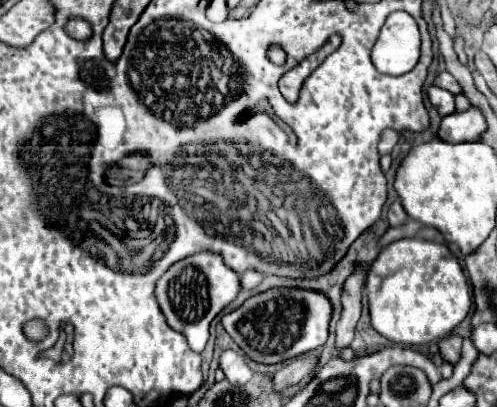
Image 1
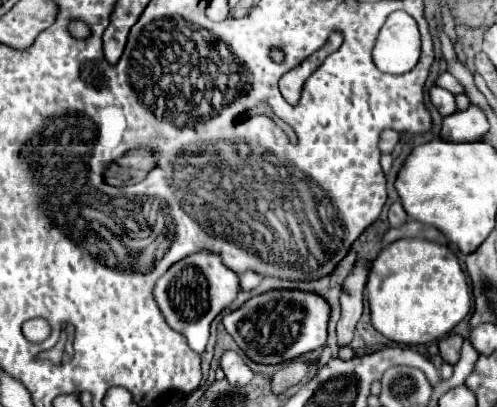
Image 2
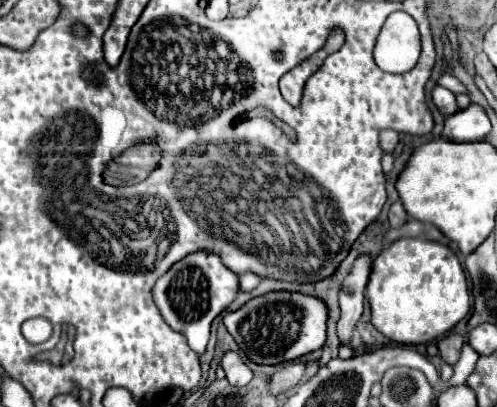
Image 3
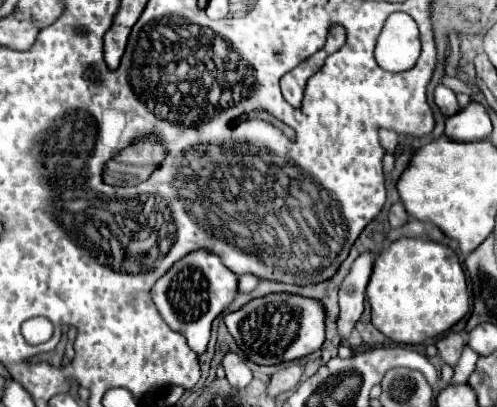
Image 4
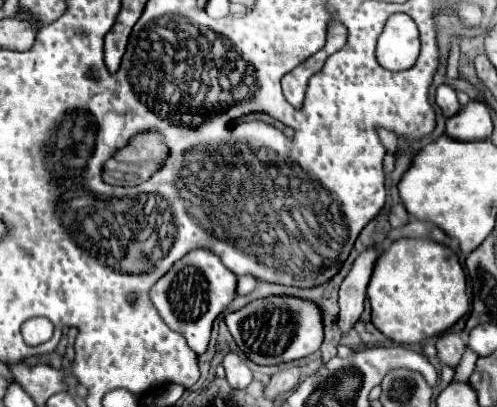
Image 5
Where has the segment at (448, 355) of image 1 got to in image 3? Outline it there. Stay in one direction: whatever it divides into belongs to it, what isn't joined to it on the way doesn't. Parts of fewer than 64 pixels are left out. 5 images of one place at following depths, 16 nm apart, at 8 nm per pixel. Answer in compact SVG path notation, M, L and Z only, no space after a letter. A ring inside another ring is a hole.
M448 334L442 340L438 340L438 350L440 350L440 358L454 366L460 358L460 350L462 350L462 336L460 334Z

